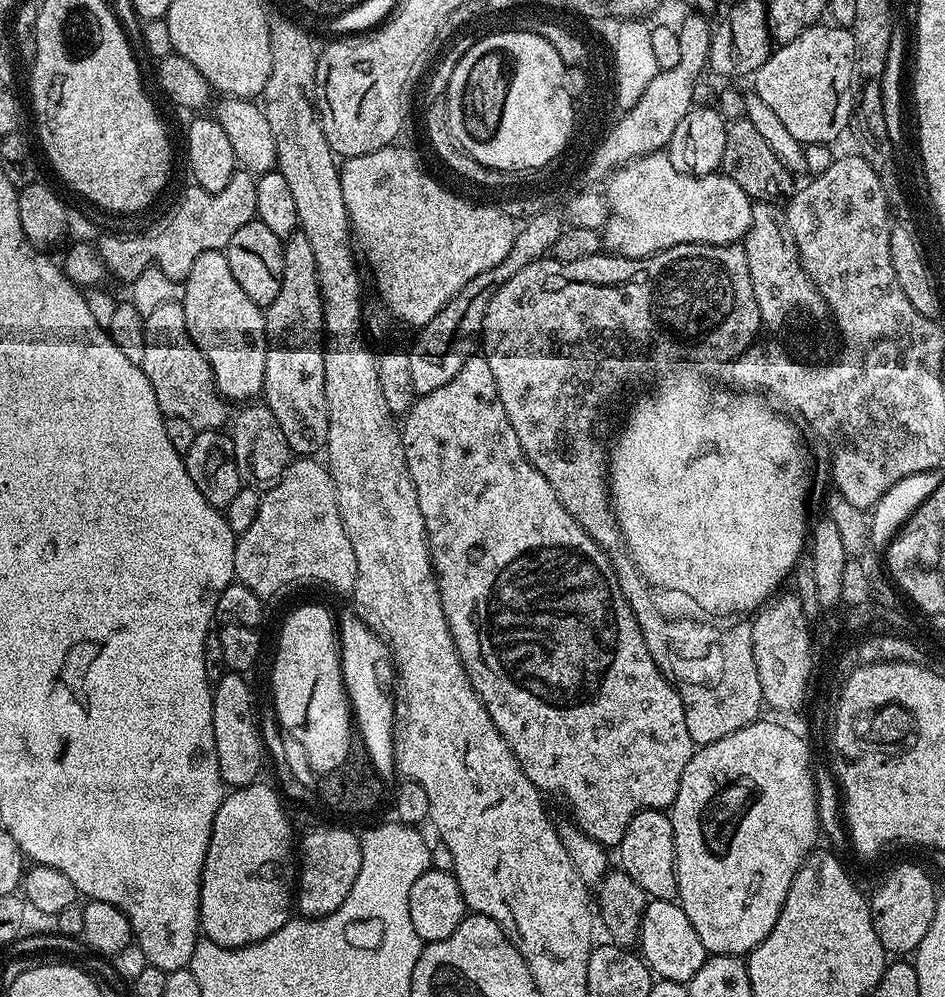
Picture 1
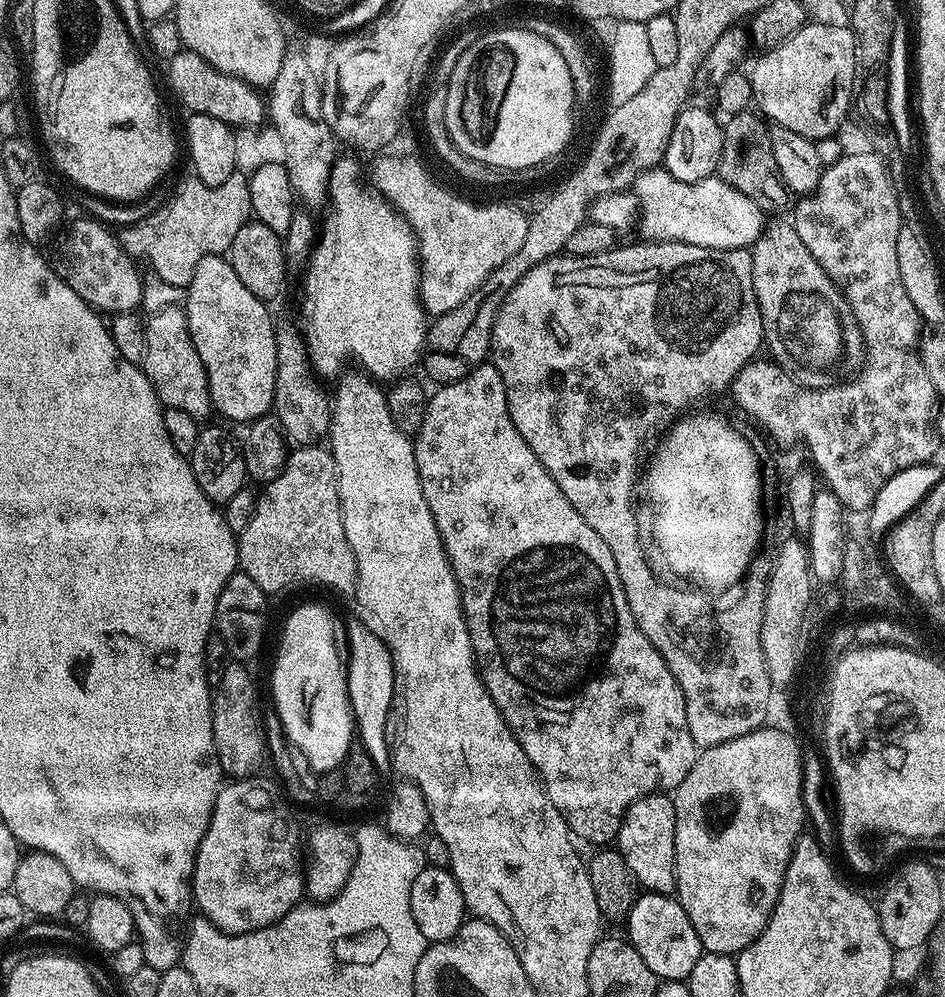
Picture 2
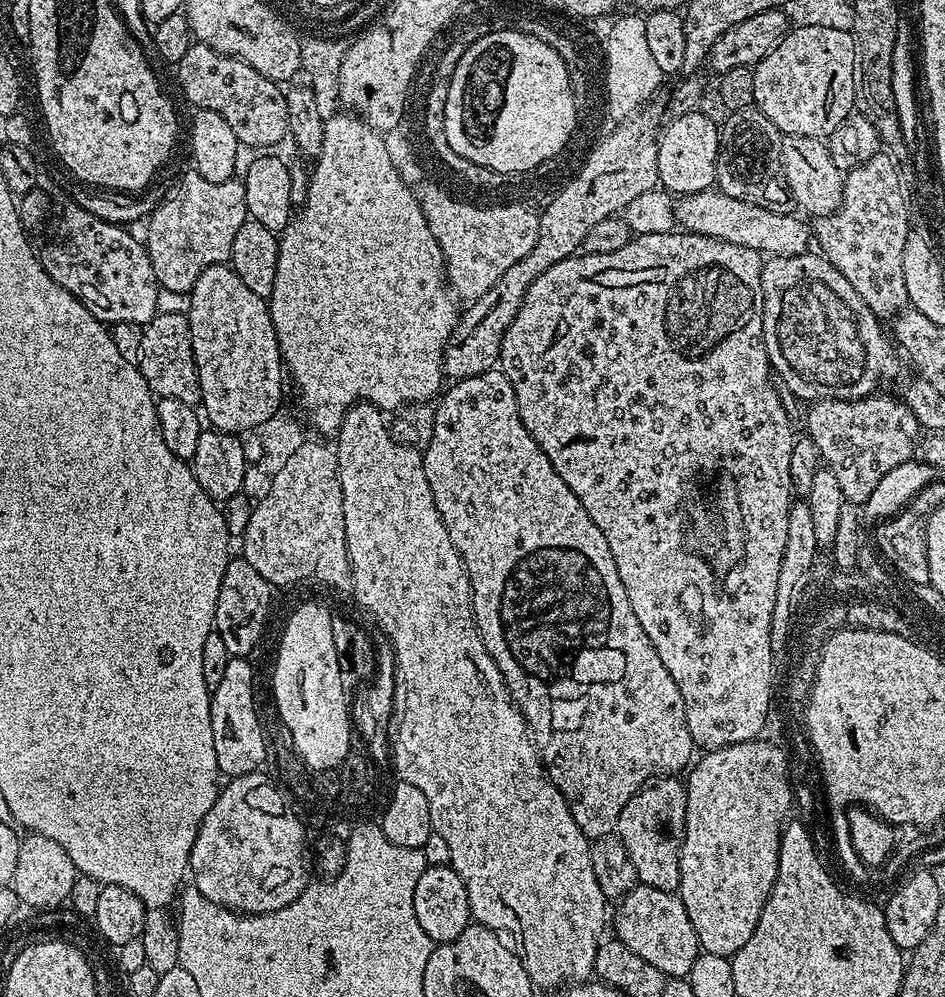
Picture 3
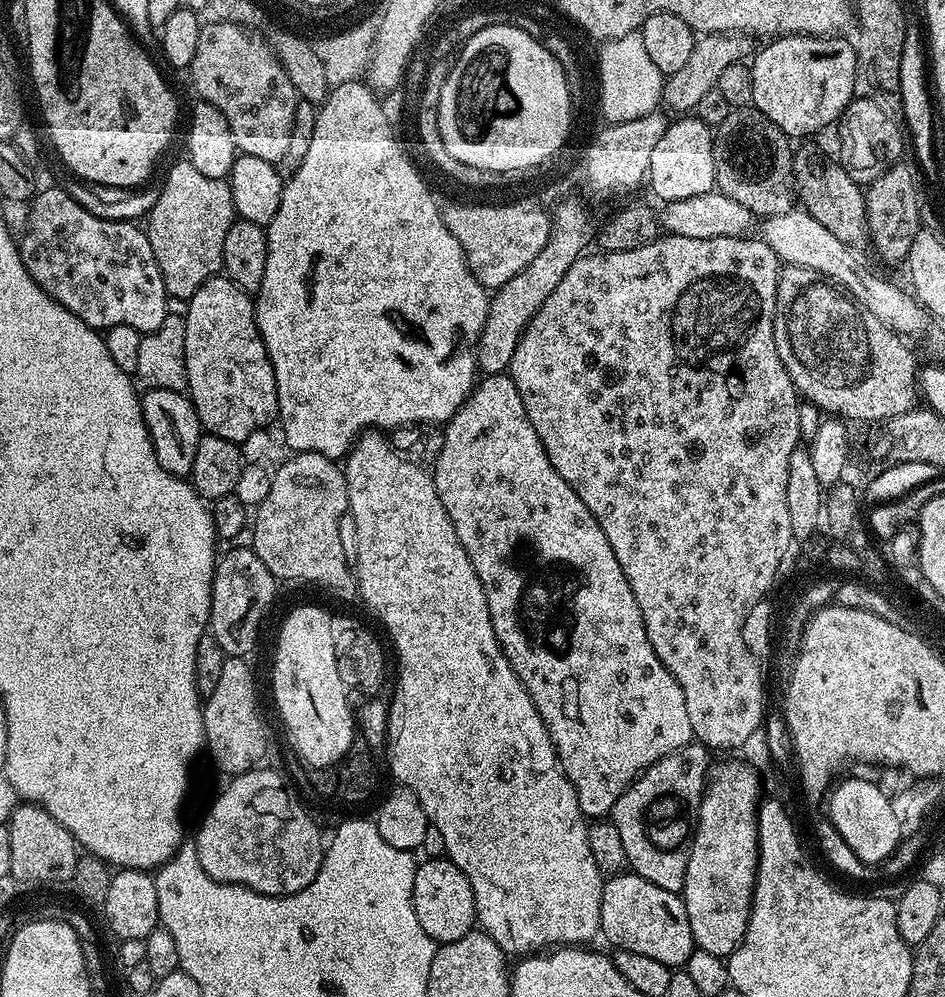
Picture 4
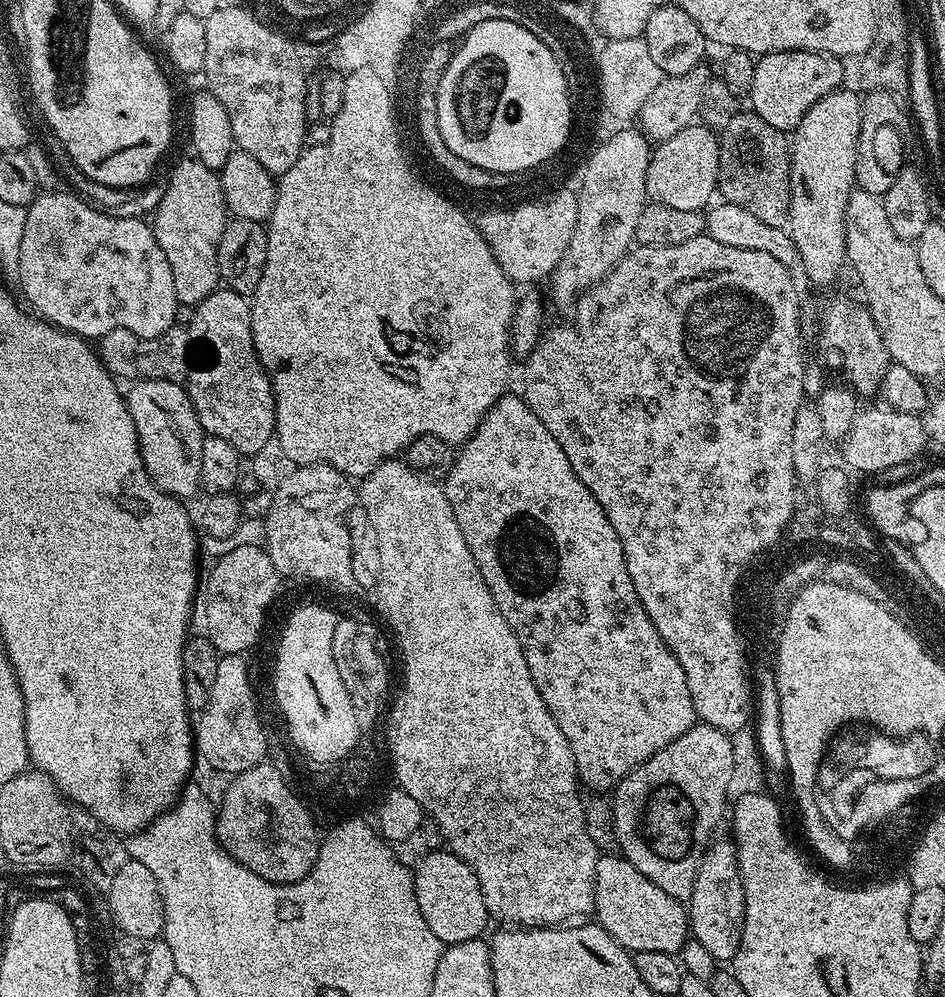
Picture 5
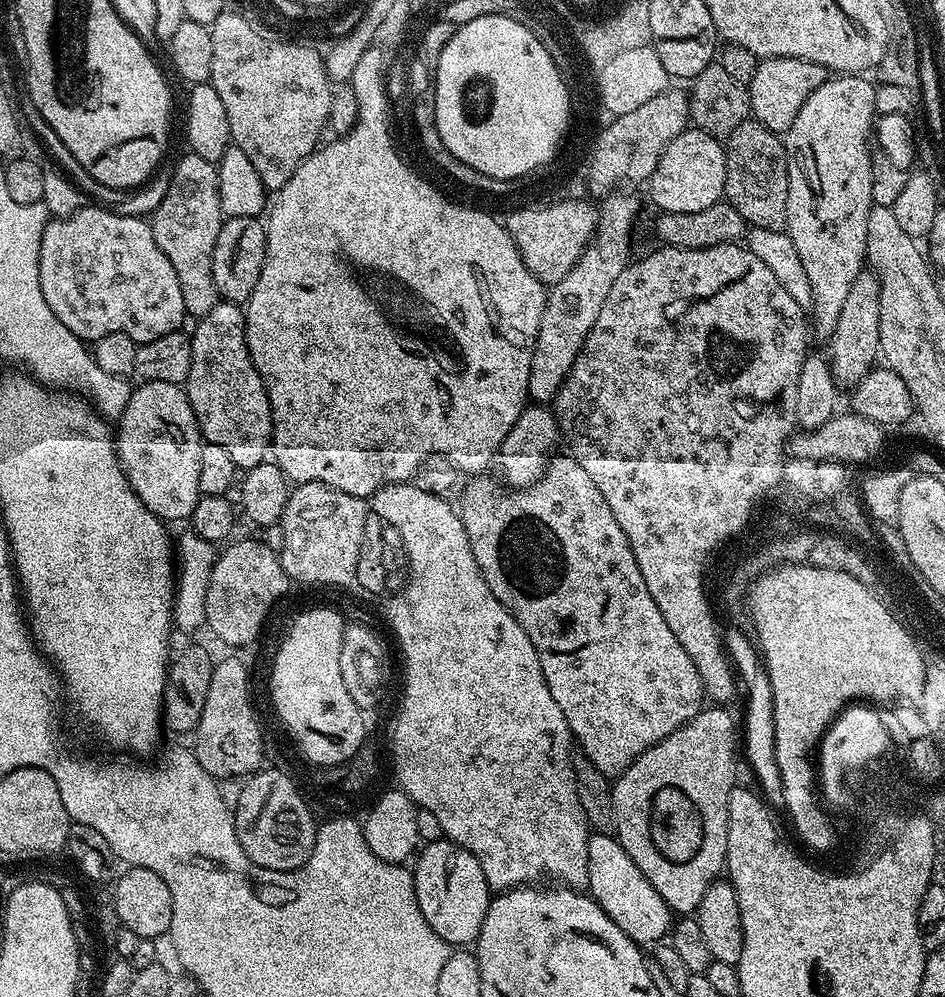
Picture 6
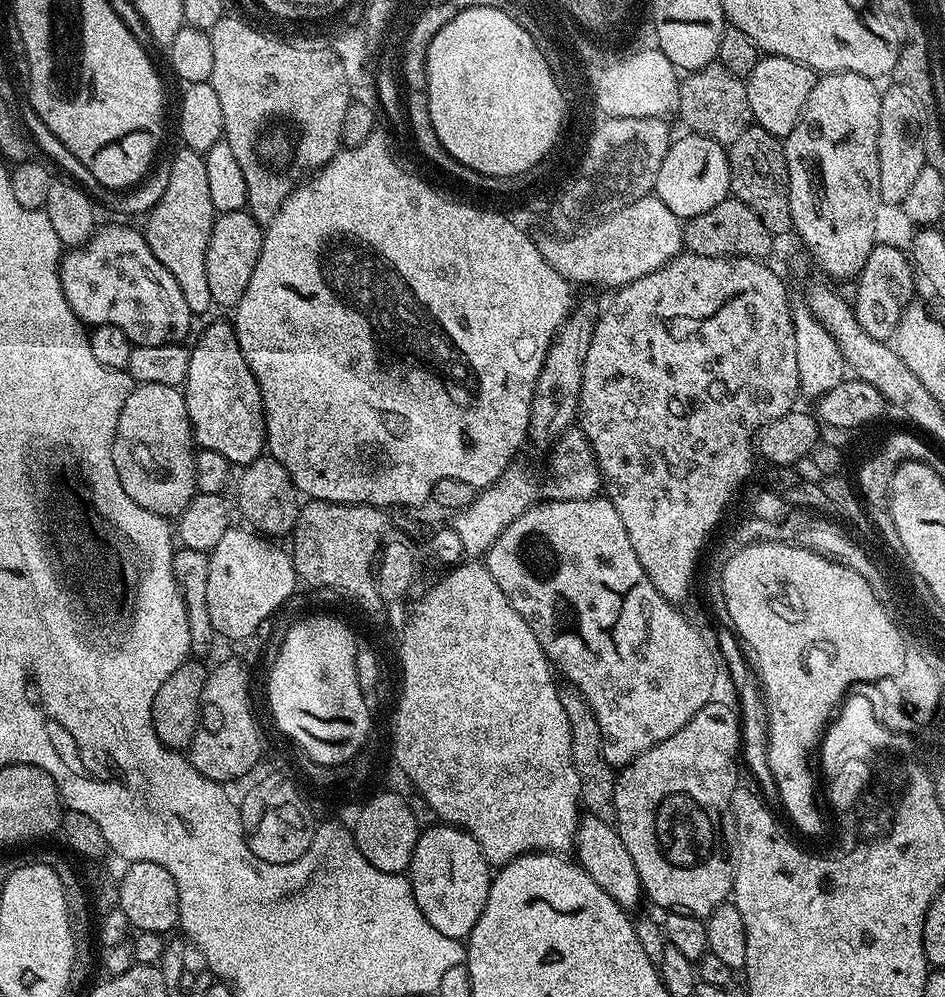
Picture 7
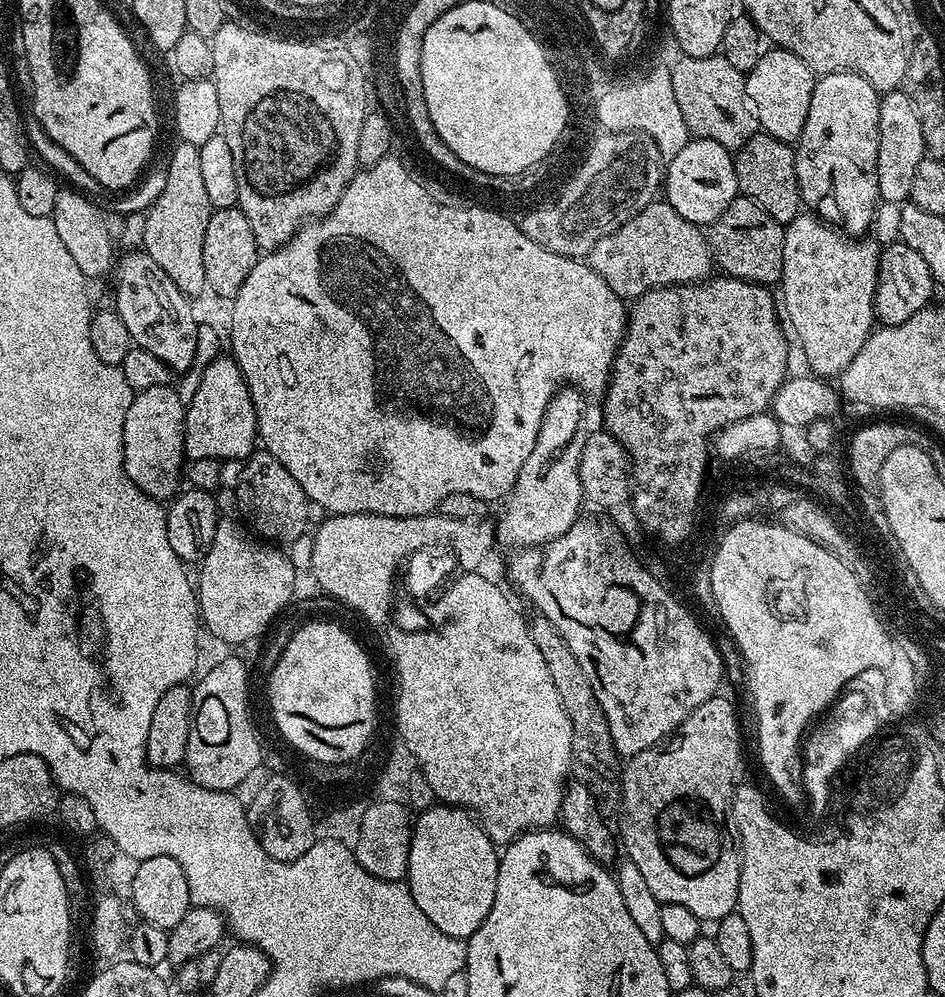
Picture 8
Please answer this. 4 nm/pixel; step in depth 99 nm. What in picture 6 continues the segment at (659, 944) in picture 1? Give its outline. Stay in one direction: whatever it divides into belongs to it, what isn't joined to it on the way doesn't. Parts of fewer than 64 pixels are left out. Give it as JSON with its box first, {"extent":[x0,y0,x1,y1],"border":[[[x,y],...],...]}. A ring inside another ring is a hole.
{"extent":[587,830,674,946],"border":[[[600,830],[588,837],[588,882],[587,891],[606,910],[606,914],[622,930],[622,934],[630,937],[641,946],[652,946],[663,941],[671,933],[674,923],[672,909],[662,902],[662,894],[646,882],[646,874],[634,866],[630,854],[622,850],[615,835]]]}

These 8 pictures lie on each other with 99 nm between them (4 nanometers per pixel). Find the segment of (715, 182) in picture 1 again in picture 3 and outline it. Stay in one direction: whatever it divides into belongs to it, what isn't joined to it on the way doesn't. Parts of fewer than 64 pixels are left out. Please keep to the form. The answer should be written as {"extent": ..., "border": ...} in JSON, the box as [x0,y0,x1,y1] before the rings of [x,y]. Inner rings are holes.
{"extent":[674,190,810,256],"border":[[[719,190],[685,196],[675,205],[674,211],[681,229],[695,232],[697,236],[712,236],[722,242],[752,248],[761,254],[796,256],[810,248],[809,225],[807,228],[798,217],[762,210],[762,206],[750,206],[750,202],[738,202],[738,198],[725,196]]]}

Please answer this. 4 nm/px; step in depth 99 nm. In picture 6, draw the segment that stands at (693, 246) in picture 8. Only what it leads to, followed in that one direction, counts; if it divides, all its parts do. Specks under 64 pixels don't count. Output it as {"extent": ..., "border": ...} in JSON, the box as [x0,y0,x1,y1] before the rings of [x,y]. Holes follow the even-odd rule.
{"extent":[509,199,597,286],"border":[[[585,199],[580,204],[563,204],[560,208],[550,208],[548,211],[512,216],[512,230],[509,233],[530,274],[534,274],[534,278],[538,278],[545,286],[556,284],[564,278],[578,262],[595,233],[596,213],[597,209],[593,205],[591,208],[591,203]]]}

